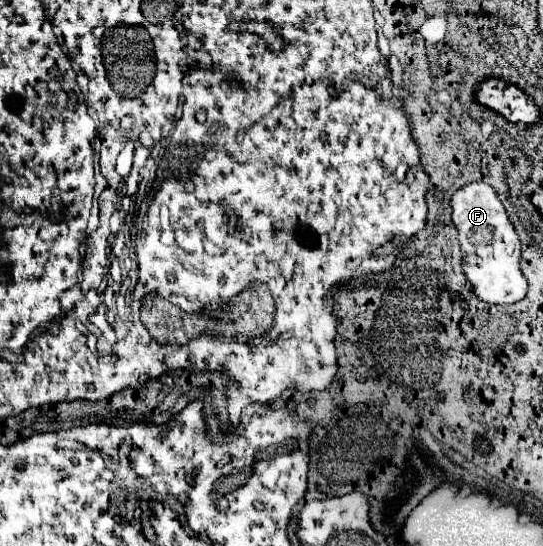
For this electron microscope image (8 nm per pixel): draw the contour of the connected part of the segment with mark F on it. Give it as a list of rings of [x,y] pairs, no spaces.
[[[472,182],[460,188],[451,198],[452,221],[462,246],[464,274],[472,284],[472,292],[486,304],[514,304],[526,294],[526,278],[522,274],[522,242],[514,230],[498,192],[484,184]]]

